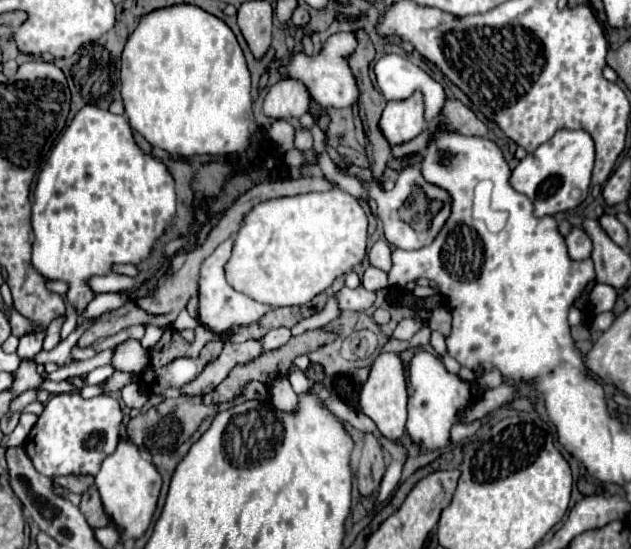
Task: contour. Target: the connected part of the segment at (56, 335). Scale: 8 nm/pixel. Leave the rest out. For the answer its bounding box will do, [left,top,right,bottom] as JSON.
[42,314,66,350]

